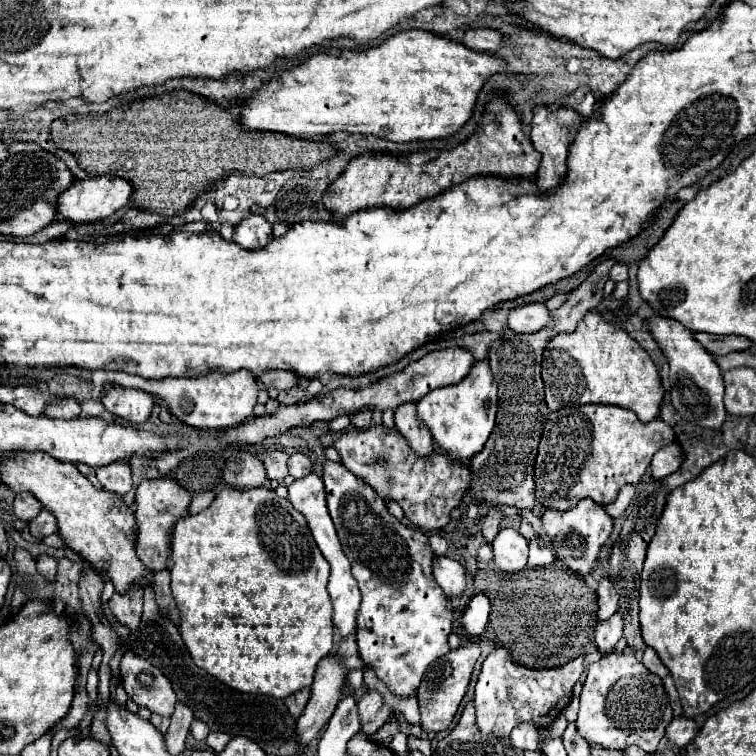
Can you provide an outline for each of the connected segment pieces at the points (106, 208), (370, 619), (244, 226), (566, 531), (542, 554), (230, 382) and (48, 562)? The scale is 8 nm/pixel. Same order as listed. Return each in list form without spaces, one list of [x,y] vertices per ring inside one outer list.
[[[88,177],[84,181],[74,181],[66,189],[66,193],[60,195],[58,213],[62,213],[62,217],[66,221],[92,223],[92,221],[100,221],[100,219],[112,217],[122,207],[130,205],[132,195],[134,195],[134,187],[126,179],[120,179],[120,177]]]
[[[326,461],[322,479],[326,485],[330,517],[336,525],[342,549],[352,563],[352,575],[362,591],[362,603],[358,609],[358,631],[356,631],[360,657],[384,681],[384,685],[390,689],[390,693],[396,699],[408,699],[416,693],[426,667],[434,659],[450,651],[448,635],[452,631],[454,611],[448,603],[448,597],[434,581],[434,573],[432,573],[434,551],[430,547],[428,537],[420,529],[406,527],[400,519],[390,515],[384,499],[368,483],[364,483],[360,477],[350,473],[342,463]]]
[[[250,215],[234,227],[234,243],[244,249],[260,249],[272,237],[270,223],[262,215]]]
[[[582,499],[582,501],[578,501],[578,505],[574,509],[566,511],[566,513],[556,513],[556,511],[548,509],[542,515],[542,529],[552,543],[556,559],[564,567],[568,567],[580,575],[588,575],[596,565],[596,557],[598,557],[602,545],[606,543],[606,539],[612,533],[612,517],[596,501]]]
[[[532,537],[528,565],[530,567],[546,567],[550,563],[554,563],[554,553],[552,553],[550,545],[542,537]]]
[[[98,369],[91,372],[93,389],[85,389],[85,380],[71,375],[63,375],[61,378],[62,391],[69,397],[75,397],[82,402],[85,399],[100,398],[100,389],[104,383],[114,383],[120,387],[134,387],[148,391],[162,399],[162,405],[166,405],[180,421],[196,427],[196,429],[230,429],[238,427],[240,423],[246,423],[254,417],[252,409],[258,403],[258,385],[250,371],[240,369],[234,373],[222,373],[222,371],[210,371],[200,377],[166,377],[160,381],[148,381],[138,375],[130,375],[124,371],[106,371]]]
[[[40,555],[36,559],[36,569],[38,573],[48,581],[48,583],[54,583],[56,581],[56,559],[50,557],[50,555]]]

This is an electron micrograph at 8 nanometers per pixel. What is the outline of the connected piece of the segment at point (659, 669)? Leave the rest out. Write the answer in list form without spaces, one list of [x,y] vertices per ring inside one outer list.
[[[650,647],[644,651],[642,663],[644,663],[644,667],[646,667],[648,671],[652,671],[654,675],[658,675],[660,679],[664,679],[664,677],[668,675],[668,669],[662,665],[662,661],[660,661],[660,659],[658,659],[658,655],[656,655],[656,651],[654,651],[654,649],[650,649]]]

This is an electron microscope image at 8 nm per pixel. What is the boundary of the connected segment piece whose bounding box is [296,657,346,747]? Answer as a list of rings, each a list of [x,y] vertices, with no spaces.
[[[324,657],[318,663],[314,675],[310,701],[296,725],[298,731],[296,737],[302,747],[308,745],[328,723],[330,715],[334,713],[334,707],[338,705],[338,699],[342,697],[344,683],[346,683],[346,673],[338,665],[338,661],[334,657]]]

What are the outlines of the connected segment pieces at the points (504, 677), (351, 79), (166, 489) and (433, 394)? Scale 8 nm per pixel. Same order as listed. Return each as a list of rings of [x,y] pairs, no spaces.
[[[496,647],[482,663],[482,671],[476,683],[474,707],[478,729],[484,735],[510,735],[520,723],[532,723],[534,727],[548,727],[562,713],[564,705],[572,699],[572,687],[580,679],[584,669],[584,657],[572,659],[560,669],[530,669],[526,663],[512,659],[506,647]]]
[[[400,31],[378,47],[364,51],[314,53],[298,67],[278,73],[258,95],[250,97],[242,109],[242,127],[286,133],[292,137],[324,139],[330,133],[366,133],[396,143],[446,139],[458,133],[472,117],[474,105],[484,83],[494,75],[506,73],[506,61],[474,51],[458,41],[446,39],[432,31]]]
[[[144,479],[136,491],[136,523],[138,523],[138,537],[136,537],[136,555],[150,571],[168,569],[168,531],[176,523],[178,517],[186,515],[190,503],[190,493],[182,489],[172,479]]]
[[[476,361],[470,375],[466,375],[460,383],[434,389],[416,403],[418,419],[422,419],[422,423],[430,429],[434,443],[456,461],[468,461],[484,449],[496,423],[496,409],[496,381],[488,361]]]

